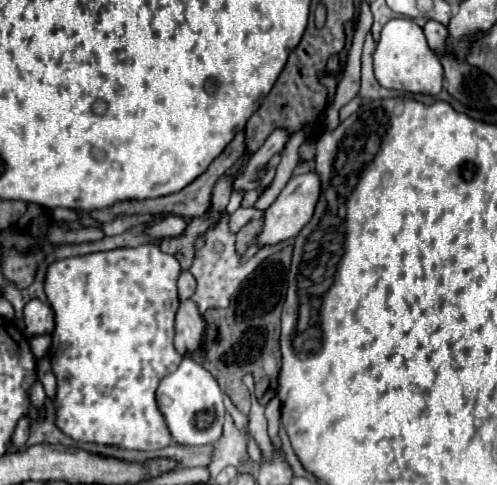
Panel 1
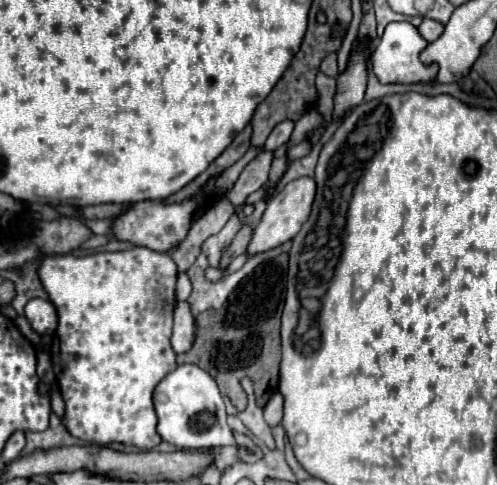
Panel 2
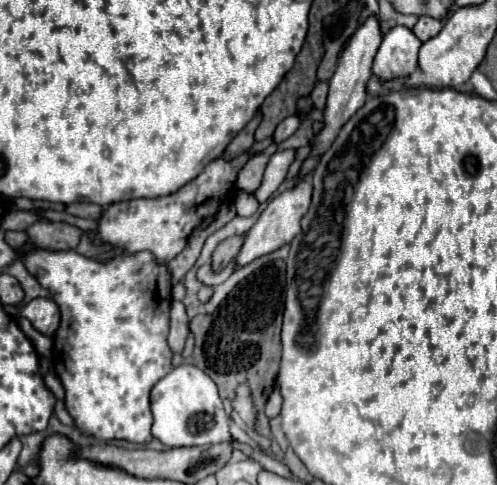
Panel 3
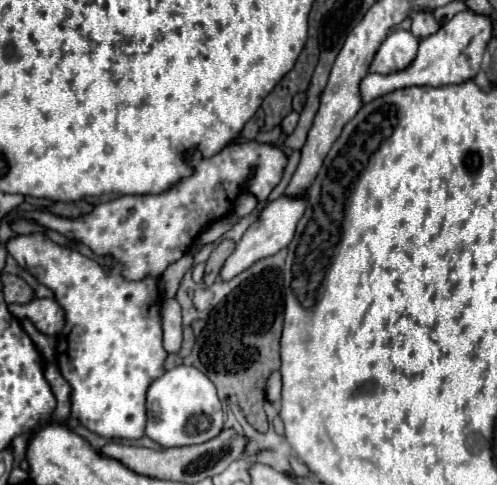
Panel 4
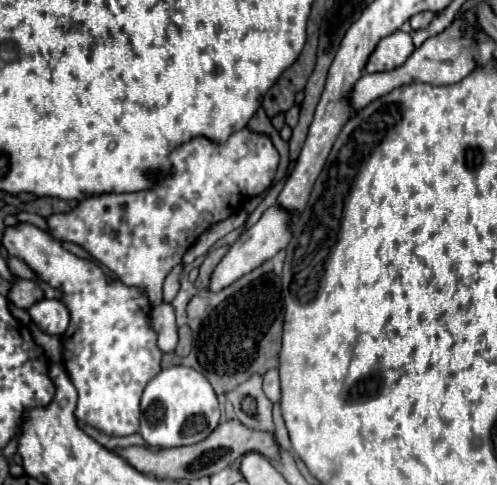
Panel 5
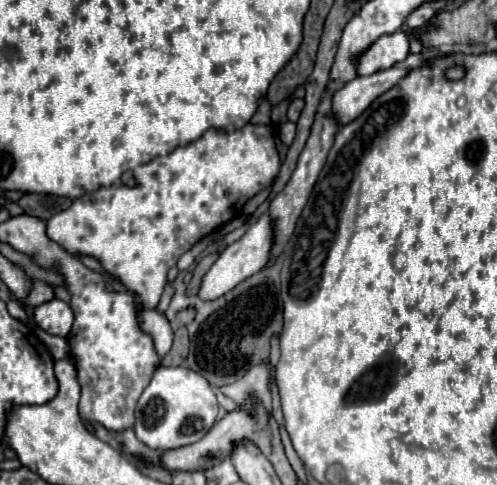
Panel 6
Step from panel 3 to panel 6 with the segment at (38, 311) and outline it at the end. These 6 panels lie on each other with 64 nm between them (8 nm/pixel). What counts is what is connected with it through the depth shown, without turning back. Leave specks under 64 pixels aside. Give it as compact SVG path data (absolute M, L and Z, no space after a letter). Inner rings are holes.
M52 298L52 300L36 306L32 314L34 314L36 324L42 330L46 330L48 334L56 334L56 336L66 336L74 322L72 308L58 298Z

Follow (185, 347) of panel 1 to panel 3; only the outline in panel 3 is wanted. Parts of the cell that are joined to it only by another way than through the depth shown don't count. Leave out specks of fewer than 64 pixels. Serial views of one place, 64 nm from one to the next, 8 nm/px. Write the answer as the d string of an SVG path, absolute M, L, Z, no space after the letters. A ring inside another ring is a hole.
M172 300L172 306L170 306L170 334L168 334L168 344L170 344L172 352L180 354L184 350L188 332L190 332L190 328L188 328L186 308L184 308L182 302Z

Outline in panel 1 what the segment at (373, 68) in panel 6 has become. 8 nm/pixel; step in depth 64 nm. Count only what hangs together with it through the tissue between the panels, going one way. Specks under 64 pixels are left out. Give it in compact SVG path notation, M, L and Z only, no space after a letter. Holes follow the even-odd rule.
M396 18L384 26L374 52L374 74L378 84L384 88L426 96L440 94L444 80L442 64L438 56L430 50L424 30L410 18Z

